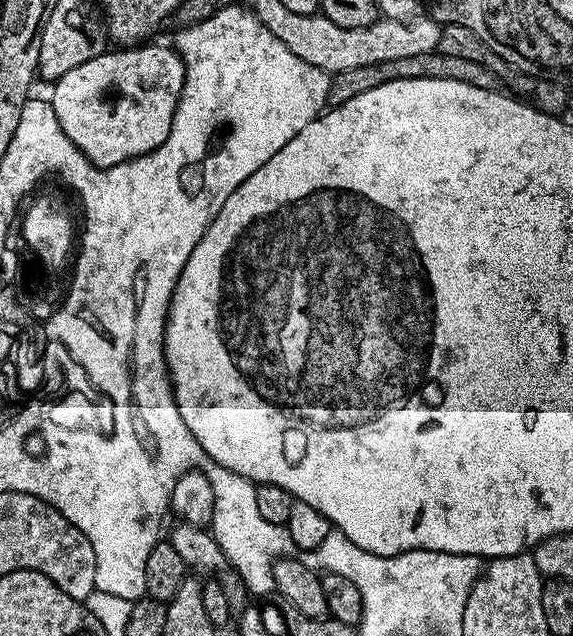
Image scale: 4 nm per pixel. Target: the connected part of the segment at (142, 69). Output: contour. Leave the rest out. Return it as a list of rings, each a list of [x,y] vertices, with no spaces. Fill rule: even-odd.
[[[130,45],[125,49],[114,49],[118,51],[107,50],[92,57],[92,61],[76,65],[76,69],[68,69],[68,73],[64,73],[64,77],[53,84],[52,102],[56,121],[60,121],[60,129],[64,129],[68,141],[72,141],[72,145],[76,145],[76,149],[84,153],[86,160],[94,167],[120,165],[124,161],[155,151],[172,129],[174,103],[162,99],[162,83],[158,79],[181,81],[186,75],[186,67],[173,46],[150,46]]]

